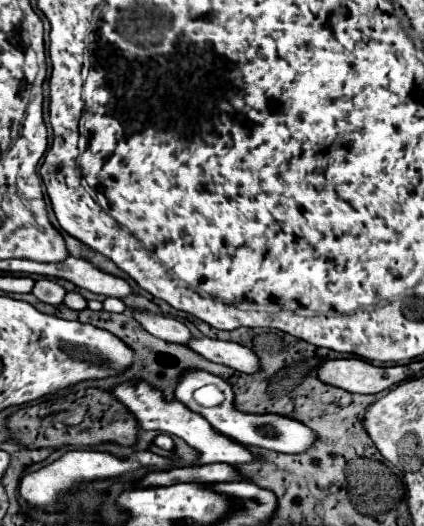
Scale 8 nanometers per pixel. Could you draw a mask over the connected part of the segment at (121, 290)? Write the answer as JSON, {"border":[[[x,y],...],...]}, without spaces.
{"border":[[[67,257],[61,263],[55,263],[55,277],[59,279],[67,279],[73,285],[77,285],[79,289],[87,289],[95,295],[103,295],[103,297],[117,297],[117,299],[125,299],[133,293],[133,289],[129,287],[129,283],[121,277],[103,273],[99,269],[95,269],[91,263],[87,263],[85,259],[77,259],[77,257]]]}

